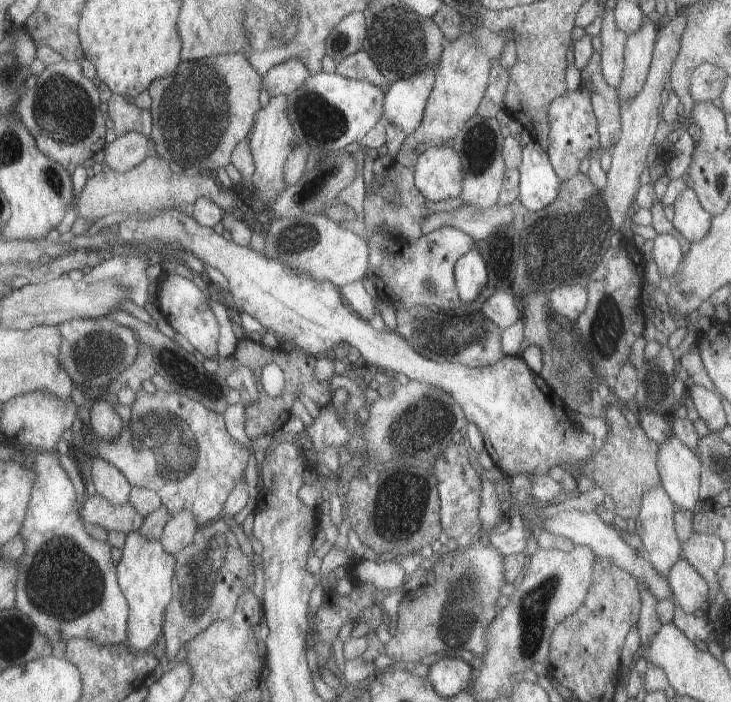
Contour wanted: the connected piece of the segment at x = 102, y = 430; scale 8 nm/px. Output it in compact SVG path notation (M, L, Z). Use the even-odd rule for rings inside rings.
M97 400L91 408L91 428L103 438L119 438L125 430L125 416L107 400Z

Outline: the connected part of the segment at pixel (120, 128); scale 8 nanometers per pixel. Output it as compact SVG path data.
M111 96L109 100L109 116L115 122L117 136L125 136L131 132L145 132L153 136L155 132L155 114L153 110L143 110L137 104L127 102L123 96Z

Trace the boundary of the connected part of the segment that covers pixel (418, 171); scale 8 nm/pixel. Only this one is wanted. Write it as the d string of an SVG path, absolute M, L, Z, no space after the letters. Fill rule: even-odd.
M451 146L427 148L415 164L415 186L431 202L459 198L463 194L465 168Z

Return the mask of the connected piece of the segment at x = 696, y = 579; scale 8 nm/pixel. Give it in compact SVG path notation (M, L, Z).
M679 558L679 562L675 562L675 566L669 570L667 580L673 590L675 604L689 614L695 614L709 600L709 584L689 564L689 560Z

